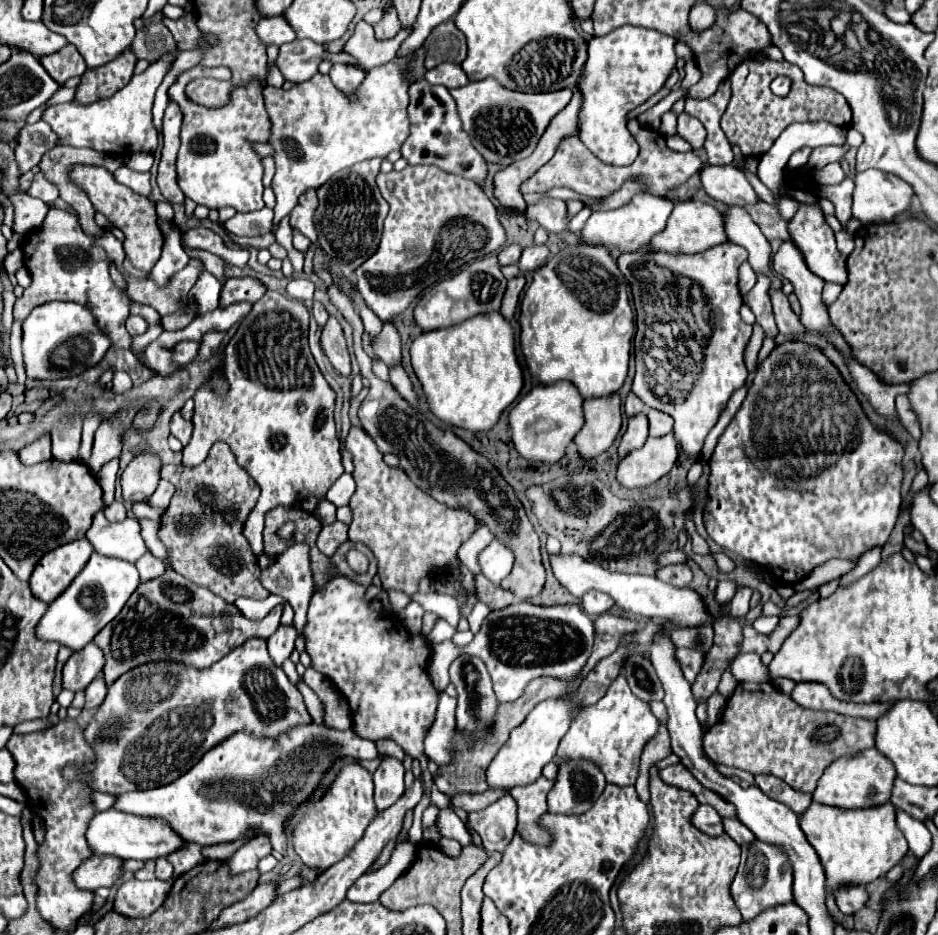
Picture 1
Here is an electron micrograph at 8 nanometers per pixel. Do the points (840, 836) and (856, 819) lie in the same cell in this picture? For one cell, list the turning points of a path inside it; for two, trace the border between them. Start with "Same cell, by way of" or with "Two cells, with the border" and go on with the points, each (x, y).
Same cell, by way of (853, 833)

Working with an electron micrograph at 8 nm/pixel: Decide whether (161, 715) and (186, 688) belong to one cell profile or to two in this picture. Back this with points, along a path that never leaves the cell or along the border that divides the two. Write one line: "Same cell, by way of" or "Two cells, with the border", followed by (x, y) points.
Same cell, by way of (174, 702)

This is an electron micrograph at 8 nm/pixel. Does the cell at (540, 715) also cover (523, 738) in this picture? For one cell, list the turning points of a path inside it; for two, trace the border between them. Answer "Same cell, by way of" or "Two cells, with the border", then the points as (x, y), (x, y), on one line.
Same cell, by way of (532, 728)

